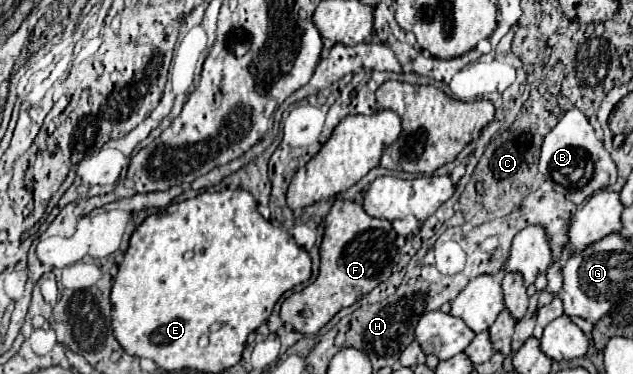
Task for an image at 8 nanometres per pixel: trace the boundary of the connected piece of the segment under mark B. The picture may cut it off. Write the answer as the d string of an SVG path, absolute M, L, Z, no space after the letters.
M569 110L557 126L545 136L539 158L539 172L551 180L553 190L567 196L571 202L581 204L595 192L615 184L617 166L605 150L603 142L595 136L593 126L581 110Z

